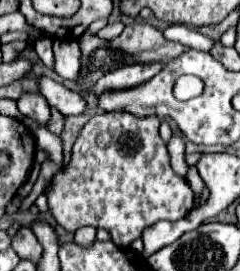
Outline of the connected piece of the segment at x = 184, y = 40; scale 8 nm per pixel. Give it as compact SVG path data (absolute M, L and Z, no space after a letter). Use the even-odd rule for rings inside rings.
M179 24L169 26L163 34L165 34L167 40L179 42L179 44L183 44L183 46L189 46L189 48L193 48L193 50L201 50L201 52L209 52L209 50L213 48L213 44L215 44L213 38L203 36L203 34L199 34L197 30L191 30L191 28L187 28L187 26L179 26Z

